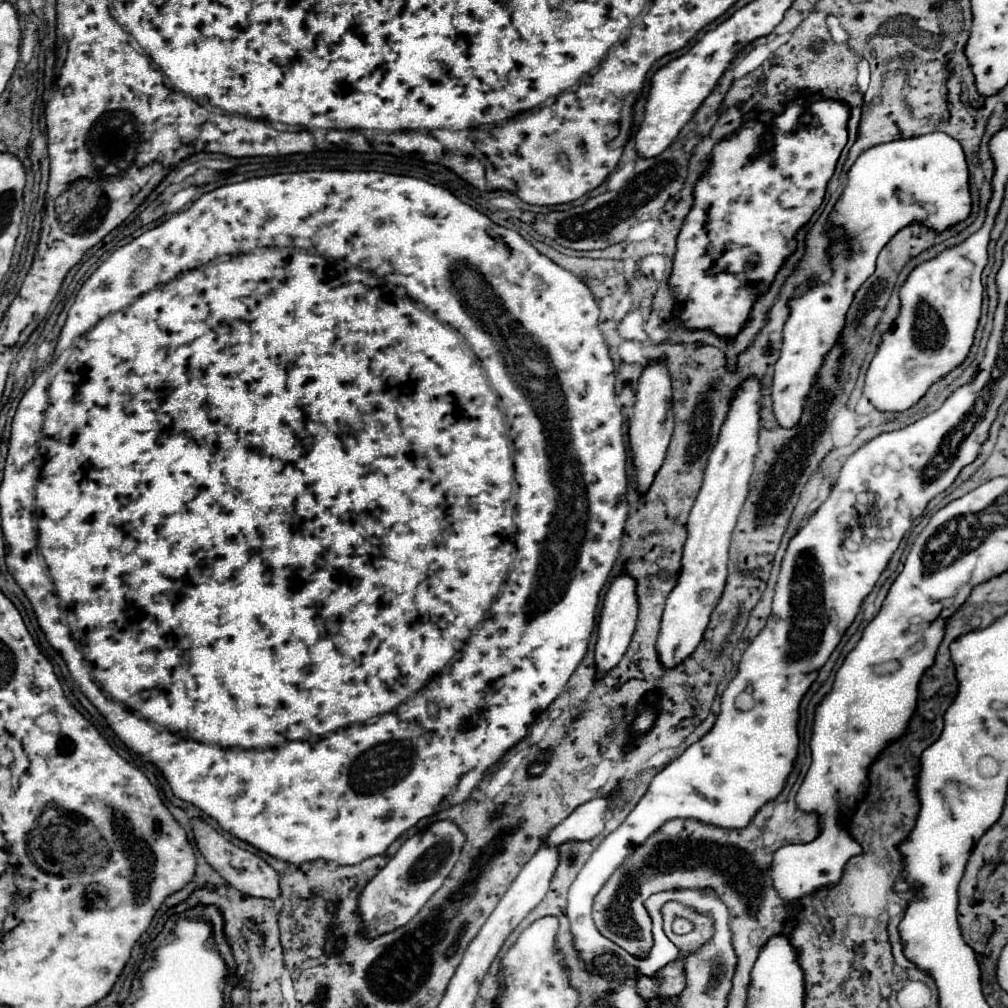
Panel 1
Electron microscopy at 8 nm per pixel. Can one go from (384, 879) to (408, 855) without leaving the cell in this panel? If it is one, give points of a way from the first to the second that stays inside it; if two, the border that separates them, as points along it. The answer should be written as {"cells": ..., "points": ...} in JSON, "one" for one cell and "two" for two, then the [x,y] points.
{"cells":"one","points":[[399,869]]}

